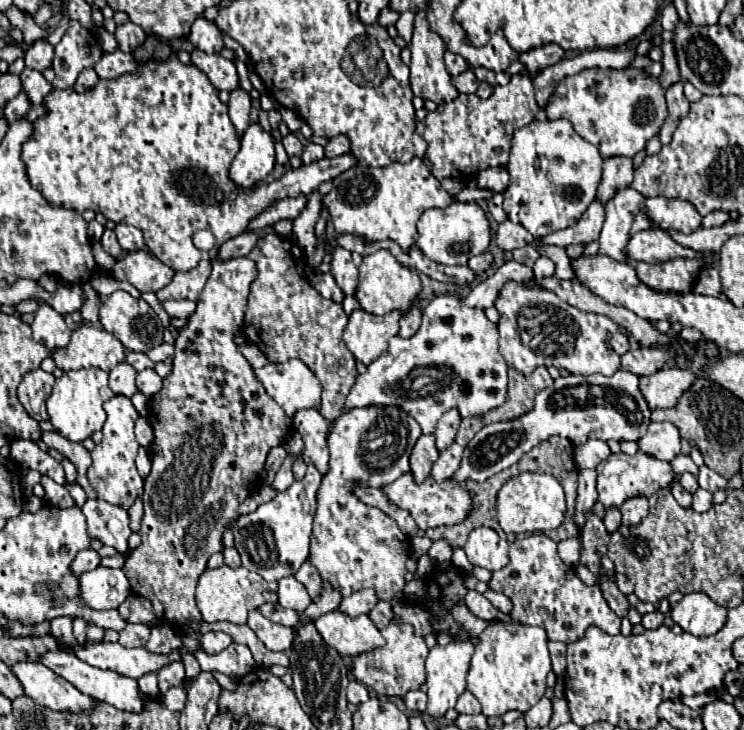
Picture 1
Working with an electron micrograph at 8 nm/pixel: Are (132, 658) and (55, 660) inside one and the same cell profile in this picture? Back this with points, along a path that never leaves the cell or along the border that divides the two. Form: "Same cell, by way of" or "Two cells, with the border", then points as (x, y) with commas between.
Two cells, with the border (59, 649), (65, 650), (67, 653), (73, 653), (74, 656), (77, 656), (86, 664), (92, 665), (94, 668), (109, 670), (110, 672), (133, 678)

